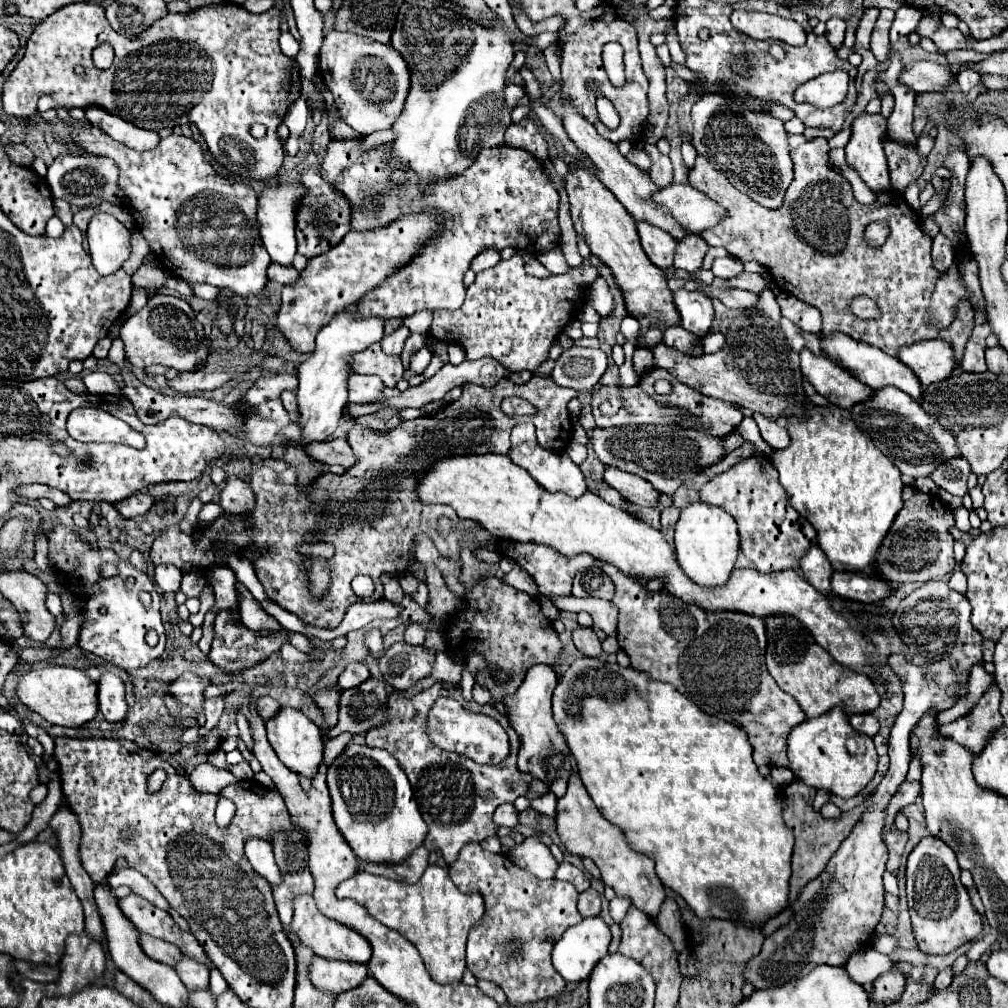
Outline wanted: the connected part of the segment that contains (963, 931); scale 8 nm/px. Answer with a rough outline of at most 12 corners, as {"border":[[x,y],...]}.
{"border":[[928,835],[906,867],[920,951],[980,935],[954,851]]}

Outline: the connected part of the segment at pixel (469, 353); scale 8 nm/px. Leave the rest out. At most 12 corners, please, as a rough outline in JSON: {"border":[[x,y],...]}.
{"border":[[520,255],[480,271],[428,335],[532,371],[598,269],[546,279]]}

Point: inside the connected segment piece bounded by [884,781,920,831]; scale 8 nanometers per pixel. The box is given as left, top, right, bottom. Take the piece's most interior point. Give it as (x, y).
(908, 791)

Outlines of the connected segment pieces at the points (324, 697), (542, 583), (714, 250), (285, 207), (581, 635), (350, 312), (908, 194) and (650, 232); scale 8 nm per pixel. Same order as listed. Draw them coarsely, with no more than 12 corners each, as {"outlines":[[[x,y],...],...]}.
{"outlines":[[[324,689],[312,697],[328,729],[338,721],[340,689]],[[500,541],[502,555],[534,577],[540,595],[570,595],[590,555],[564,557],[538,543]],[[710,247],[702,268],[710,270],[714,259],[730,254],[723,247]],[[266,187],[258,197],[262,243],[274,263],[296,255],[294,199],[302,187]],[[578,627],[574,645],[586,657],[602,655],[602,645],[592,629]],[[338,311],[298,367],[302,437],[284,459],[306,487],[320,471],[302,447],[344,415],[352,355],[384,335],[382,317]],[[918,181],[906,187],[904,199],[912,209],[918,211]],[[636,221],[642,249],[660,269],[672,267],[676,239]]]}

